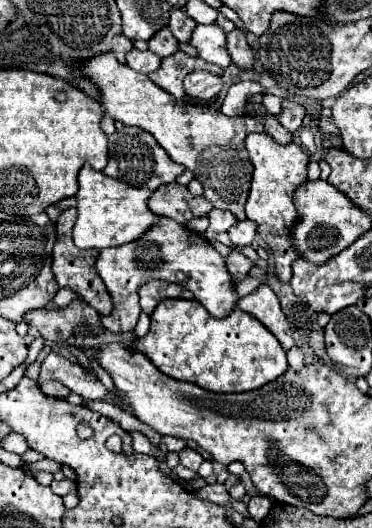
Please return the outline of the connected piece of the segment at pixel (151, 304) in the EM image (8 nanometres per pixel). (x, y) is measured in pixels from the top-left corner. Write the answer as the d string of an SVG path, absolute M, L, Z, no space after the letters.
M152 280L140 286L138 290L140 294L140 306L142 310L150 316L154 312L154 308L166 300L166 298L182 298L182 300L194 300L194 294L188 292L186 288L172 284L172 282L164 282L164 280Z

